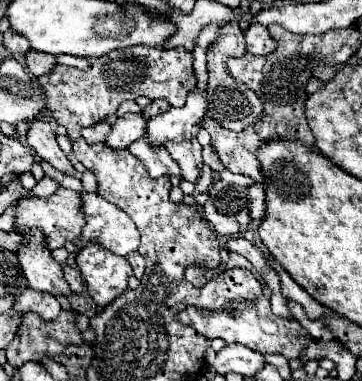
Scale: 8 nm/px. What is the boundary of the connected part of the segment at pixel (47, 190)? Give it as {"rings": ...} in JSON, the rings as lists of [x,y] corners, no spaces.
{"rings":[[[44,176],[44,178],[32,188],[32,194],[34,194],[34,196],[42,196],[42,198],[50,198],[58,188],[60,188],[60,184],[58,184],[56,180],[52,180],[50,176]]]}

